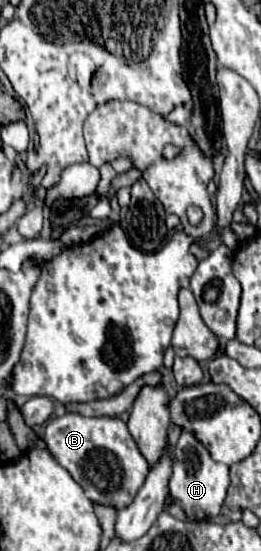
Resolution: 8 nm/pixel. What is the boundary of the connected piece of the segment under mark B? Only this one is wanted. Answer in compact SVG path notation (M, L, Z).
M74 412L64 414L46 426L44 442L56 462L70 472L94 504L110 504L118 510L128 506L148 476L148 464L118 416L88 418Z

